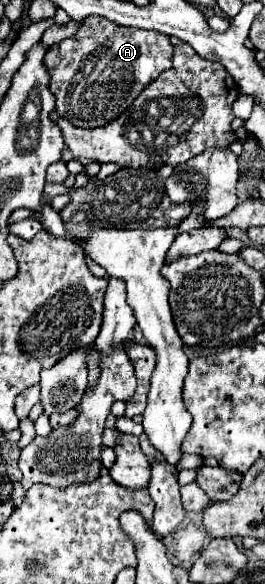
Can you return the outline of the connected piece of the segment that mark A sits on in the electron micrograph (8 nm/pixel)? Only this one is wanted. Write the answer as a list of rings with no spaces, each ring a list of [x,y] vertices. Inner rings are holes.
[[[87,17],[73,37],[49,47],[45,67],[51,75],[49,91],[57,99],[57,113],[75,127],[103,127],[117,119],[139,93],[171,67],[173,45],[167,35],[121,27],[105,17]]]

